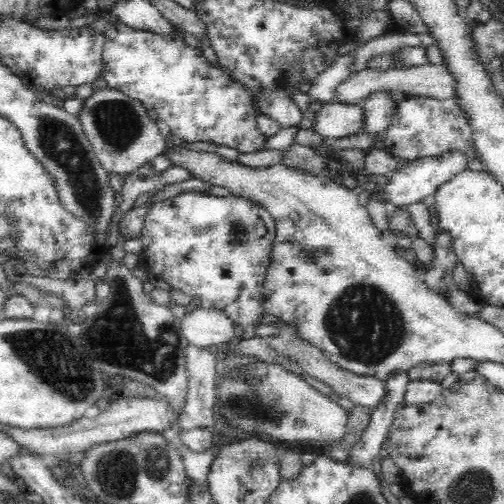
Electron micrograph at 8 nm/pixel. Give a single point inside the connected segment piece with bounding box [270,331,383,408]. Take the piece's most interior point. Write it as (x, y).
(366, 391)

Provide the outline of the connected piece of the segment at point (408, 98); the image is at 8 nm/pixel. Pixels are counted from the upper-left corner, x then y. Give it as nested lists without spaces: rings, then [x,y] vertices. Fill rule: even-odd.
[[[389,90],[384,93],[387,94],[391,108],[390,122],[379,148],[390,156],[409,161],[417,158],[434,158],[448,153],[458,153],[466,159],[479,156],[474,142],[472,117],[460,97],[439,99],[401,90]]]

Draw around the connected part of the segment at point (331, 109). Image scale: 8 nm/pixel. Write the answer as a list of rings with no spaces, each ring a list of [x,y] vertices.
[[[328,103],[322,105],[321,108],[314,111],[314,118],[312,118],[312,130],[321,136],[321,138],[344,138],[356,134],[361,123],[361,107],[359,106],[344,106],[338,103]]]

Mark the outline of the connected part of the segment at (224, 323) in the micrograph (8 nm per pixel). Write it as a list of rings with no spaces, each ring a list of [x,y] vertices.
[[[199,306],[180,319],[180,332],[187,343],[200,348],[235,341],[232,322],[222,312]]]

